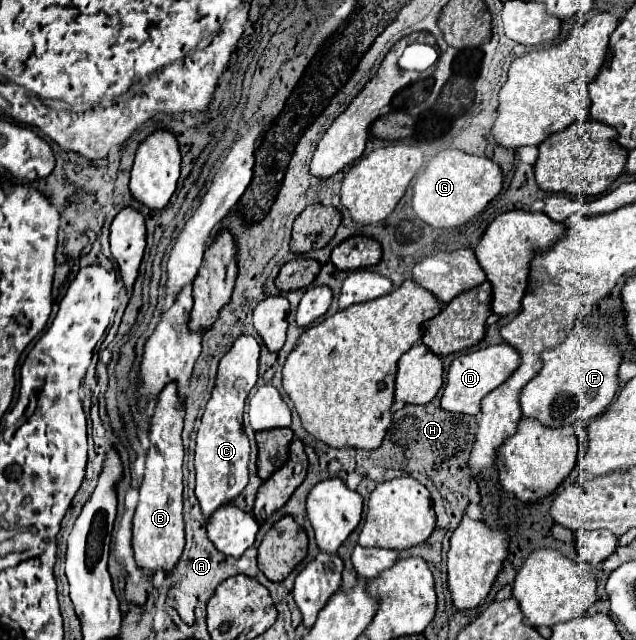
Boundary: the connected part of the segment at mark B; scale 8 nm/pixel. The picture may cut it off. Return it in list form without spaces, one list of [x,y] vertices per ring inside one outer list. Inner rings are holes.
[[[174,382],[166,384],[158,394],[158,404],[154,416],[150,420],[150,448],[146,452],[146,472],[140,484],[140,498],[134,514],[132,526],[132,548],[140,568],[148,568],[156,572],[158,568],[170,572],[178,562],[182,548],[184,548],[184,520],[182,520],[182,466],[184,466],[184,442],[182,442],[182,428],[184,428],[184,398],[178,394],[178,386]]]

